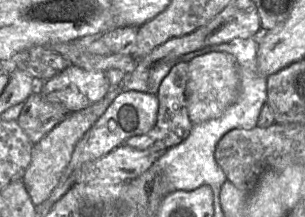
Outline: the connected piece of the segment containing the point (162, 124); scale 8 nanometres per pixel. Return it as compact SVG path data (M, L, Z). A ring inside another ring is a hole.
M178 62L162 80L156 94L158 98L158 114L153 128L145 134L129 138L123 145L137 150L165 152L167 149L180 144L188 137L193 127L188 115L186 98L186 89L189 80L188 66L188 62Z

